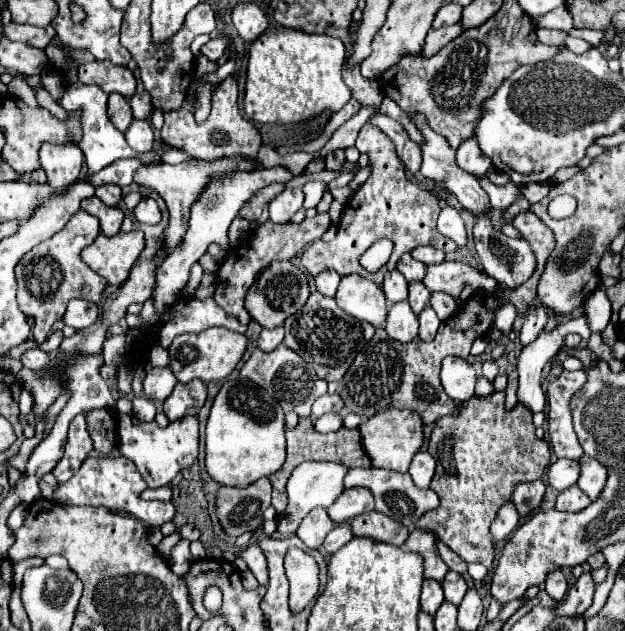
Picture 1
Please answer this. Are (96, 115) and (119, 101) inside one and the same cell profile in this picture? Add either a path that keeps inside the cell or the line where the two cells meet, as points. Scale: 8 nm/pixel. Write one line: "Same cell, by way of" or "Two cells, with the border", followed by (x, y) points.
Two cells, with the border (109, 95), (107, 99), (108, 118), (120, 132), (124, 133)

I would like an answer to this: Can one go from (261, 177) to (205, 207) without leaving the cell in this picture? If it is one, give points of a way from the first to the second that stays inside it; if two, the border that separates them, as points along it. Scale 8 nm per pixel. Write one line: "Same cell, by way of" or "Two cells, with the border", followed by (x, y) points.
Same cell, by way of (233, 199)

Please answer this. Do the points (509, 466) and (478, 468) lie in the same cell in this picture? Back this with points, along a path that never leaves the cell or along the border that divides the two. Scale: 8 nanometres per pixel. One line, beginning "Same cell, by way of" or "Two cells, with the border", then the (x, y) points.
Same cell, by way of (494, 467)

